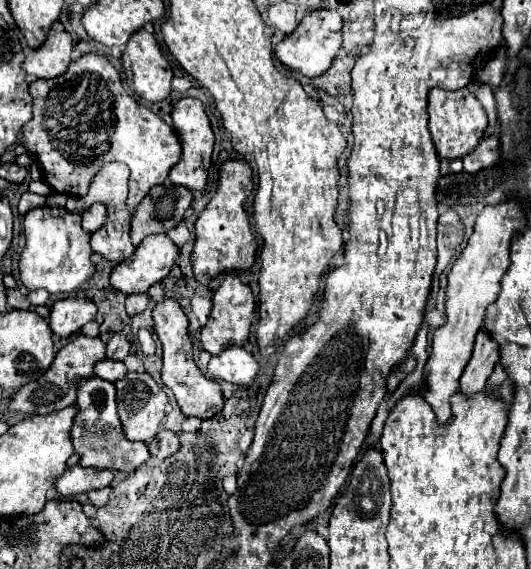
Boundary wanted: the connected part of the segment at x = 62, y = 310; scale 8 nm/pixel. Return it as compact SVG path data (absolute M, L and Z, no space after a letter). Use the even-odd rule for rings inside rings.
M68 297L60 299L52 305L50 311L50 329L58 337L72 337L76 335L88 321L94 321L98 307L90 299L80 297Z

